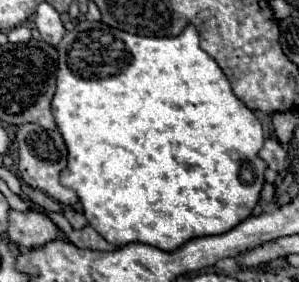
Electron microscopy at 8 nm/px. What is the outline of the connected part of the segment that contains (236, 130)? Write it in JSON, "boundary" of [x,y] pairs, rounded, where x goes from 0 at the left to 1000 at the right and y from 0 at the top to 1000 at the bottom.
{"boundary":[[[258,78],[244,113],[224,113],[191,163],[197,177],[197,241],[191,241],[191,319],[171,355],[177,418],[191,433],[191,454],[224,511],[224,589],[204,617],[204,652],[251,674],[264,695],[264,716],[278,730],[278,759],[291,787],[378,872],[418,872],[438,858],[472,858],[518,872],[545,894],[579,894],[639,844],[666,837],[712,837],[712,830],[753,830],[773,809],[786,809],[799,787],[839,766],[866,681],[886,652],[880,610],[893,582],[866,560],[866,532],[880,525],[880,461],[853,404],[806,369],[786,333],[773,326],[766,284],[726,234],[726,220],[672,177],[666,163],[666,121],[652,92],[625,92],[599,128],[585,135],[492,135],[492,128],[452,128],[425,121],[411,106],[385,106],[344,78]]]}

